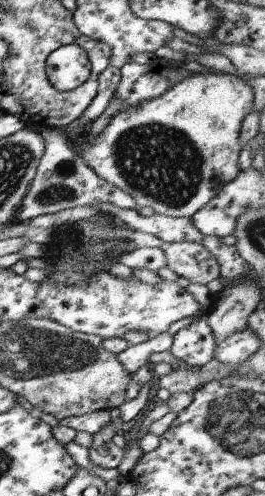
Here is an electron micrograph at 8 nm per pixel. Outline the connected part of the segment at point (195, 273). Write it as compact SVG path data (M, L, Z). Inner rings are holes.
M196 240L162 243L160 250L166 257L167 267L188 283L205 285L210 280L220 278L216 259Z

